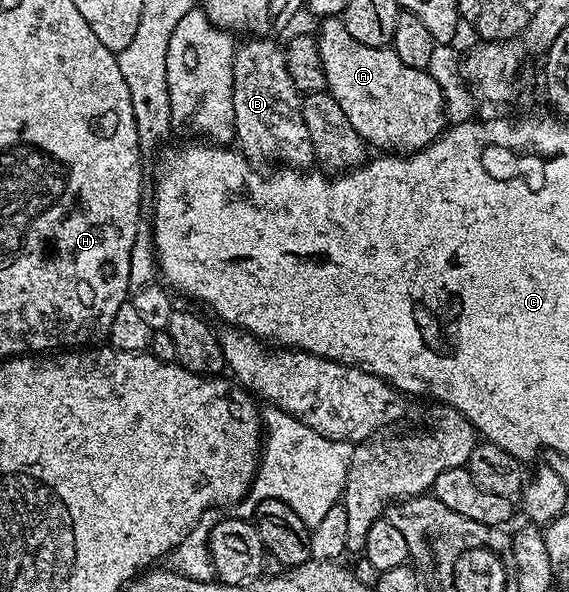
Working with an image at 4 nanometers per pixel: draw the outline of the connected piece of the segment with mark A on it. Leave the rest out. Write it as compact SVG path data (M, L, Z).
M343 17L323 19L316 38L326 72L326 90L354 124L369 147L381 146L384 152L411 152L426 148L446 129L444 92L427 70L410 68L387 46L358 44L346 32Z

